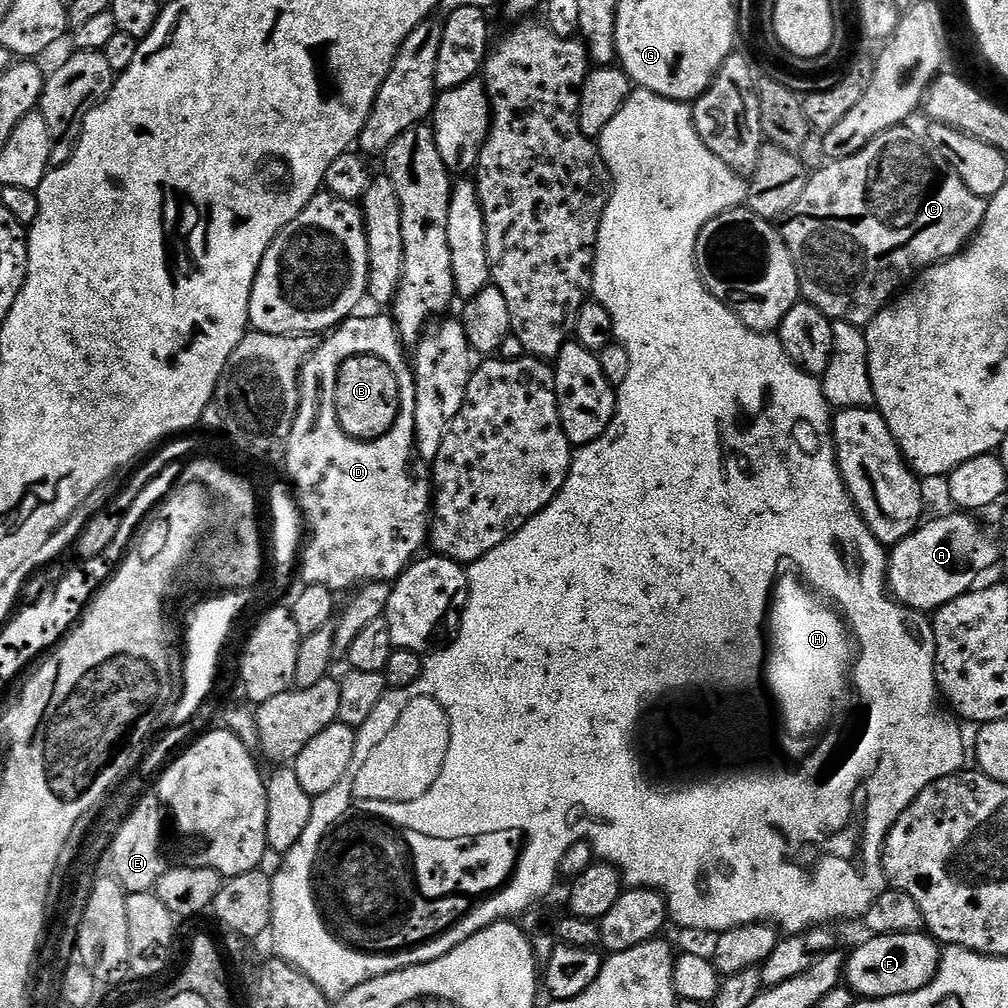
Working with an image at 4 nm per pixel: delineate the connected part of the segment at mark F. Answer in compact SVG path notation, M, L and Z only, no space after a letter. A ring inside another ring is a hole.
M923 931L872 936L852 953L847 953L844 980L857 997L866 1000L885 1000L891 996L914 994L936 977L941 955L941 945Z

